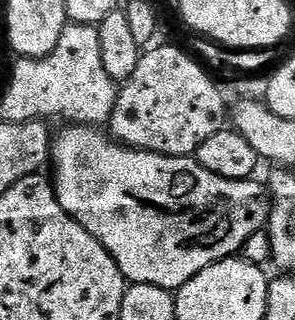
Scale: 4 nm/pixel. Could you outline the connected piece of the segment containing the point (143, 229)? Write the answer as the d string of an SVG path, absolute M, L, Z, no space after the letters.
M69 124L65 127L67 127L66 130L58 138L56 135L51 142L51 170L53 166L51 181L53 189L57 192L59 204L63 212L70 214L80 226L87 228L87 232L91 232L91 236L95 236L95 240L99 240L99 244L103 244L103 248L113 257L115 264L119 264L123 276L130 283L151 284L176 292L183 284L190 282L196 274L203 272L203 268L222 262L224 258L234 257L243 248L251 232L266 229L271 198L266 187L262 183L260 186L257 180L227 180L223 176L215 176L215 172L207 172L207 168L200 166L196 157L193 156L176 158L170 154L156 154L150 150L135 150L131 146L123 146L120 142L111 140L110 135L96 125Z

